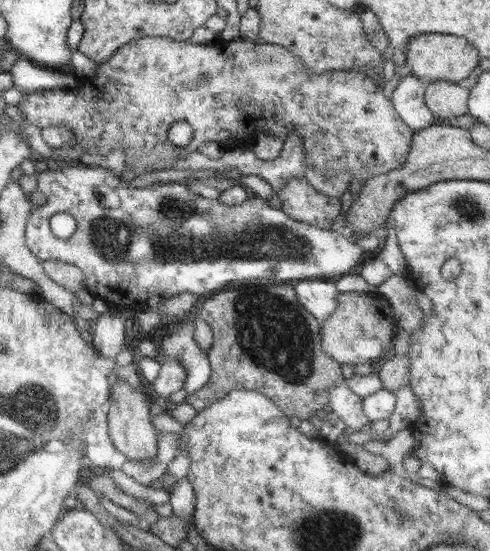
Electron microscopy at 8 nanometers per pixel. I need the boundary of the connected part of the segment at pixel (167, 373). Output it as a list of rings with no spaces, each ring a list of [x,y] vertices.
[[[171,357],[161,365],[156,381],[147,389],[152,400],[164,403],[168,397],[183,388],[186,379],[186,370],[179,359]]]

